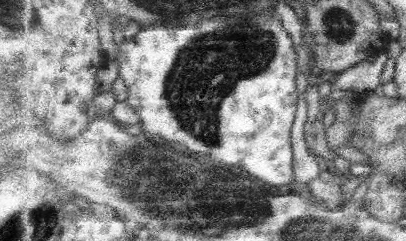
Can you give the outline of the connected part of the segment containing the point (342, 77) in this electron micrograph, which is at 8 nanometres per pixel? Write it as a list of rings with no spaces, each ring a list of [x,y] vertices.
[[[388,47],[377,56],[372,56],[369,64],[356,64],[344,72],[340,72],[334,78],[333,92],[335,96],[345,91],[353,90],[361,96],[374,93],[376,88],[382,86],[384,66],[390,60]]]

